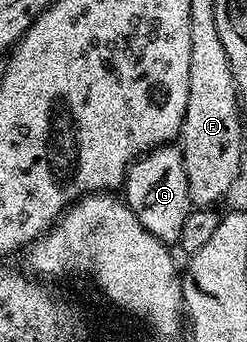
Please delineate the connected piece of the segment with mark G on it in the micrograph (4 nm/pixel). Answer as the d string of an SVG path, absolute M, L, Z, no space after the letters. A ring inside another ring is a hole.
M178 143L161 144L143 153L128 166L125 199L141 226L145 226L145 230L149 230L153 238L168 246L178 245L181 230L187 225L187 219L193 210L189 198L189 182L185 178L183 149Z

